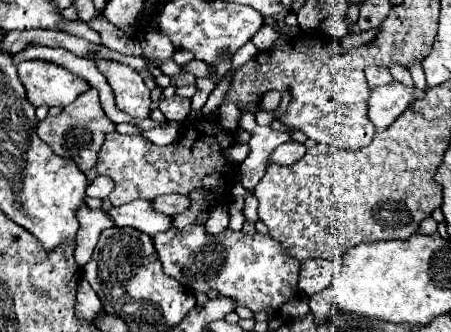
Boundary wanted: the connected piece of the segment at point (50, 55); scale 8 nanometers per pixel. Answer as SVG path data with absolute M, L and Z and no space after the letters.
M28 46L24 50L24 58L38 58L38 60L48 60L48 62L56 62L60 66L64 66L66 70L70 70L72 74L76 76L82 76L84 80L90 82L92 88L96 88L100 92L100 102L102 102L102 108L106 112L106 116L110 116L110 120L114 124L120 124L120 122L132 122L136 126L140 126L140 129L149 130L156 127L160 127L167 123L164 122L155 122L151 118L144 120L128 120L128 116L124 116L116 104L114 104L114 96L112 96L112 88L110 84L106 82L106 78L96 70L96 62L92 60L86 60L86 58L80 58L64 48L48 48L48 46Z

